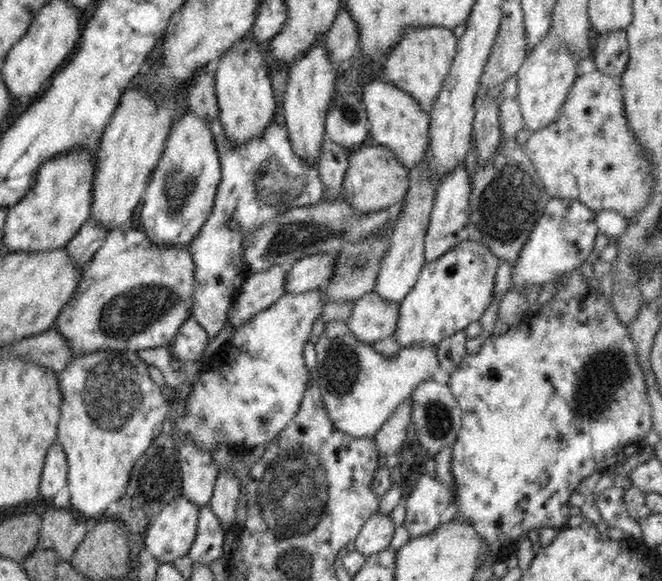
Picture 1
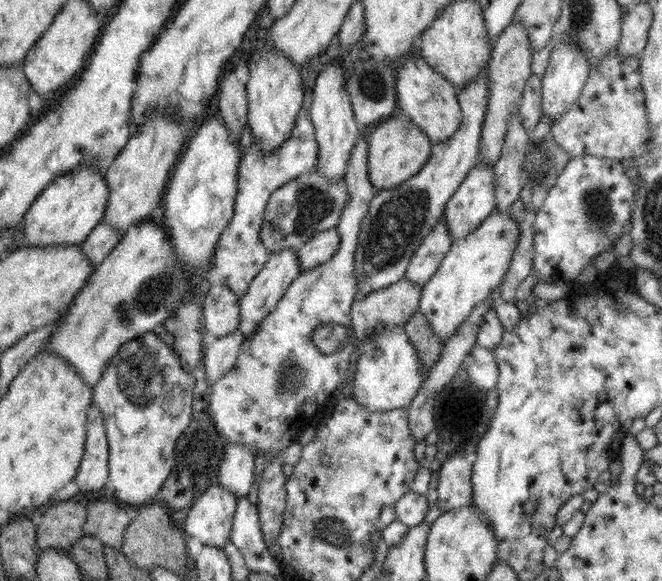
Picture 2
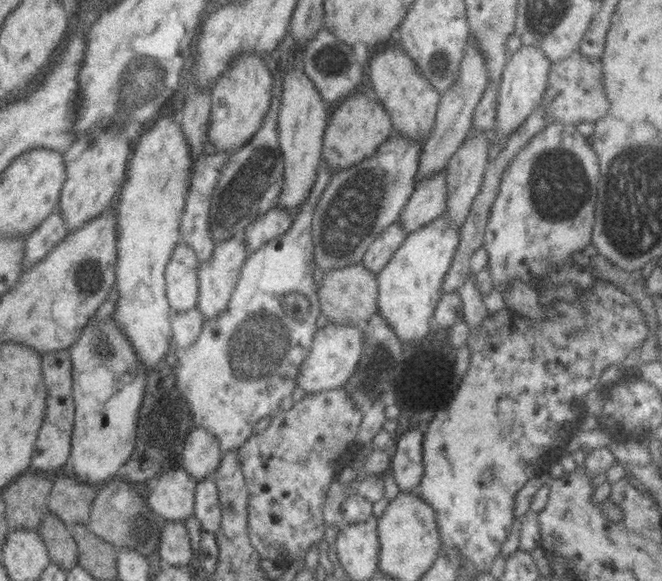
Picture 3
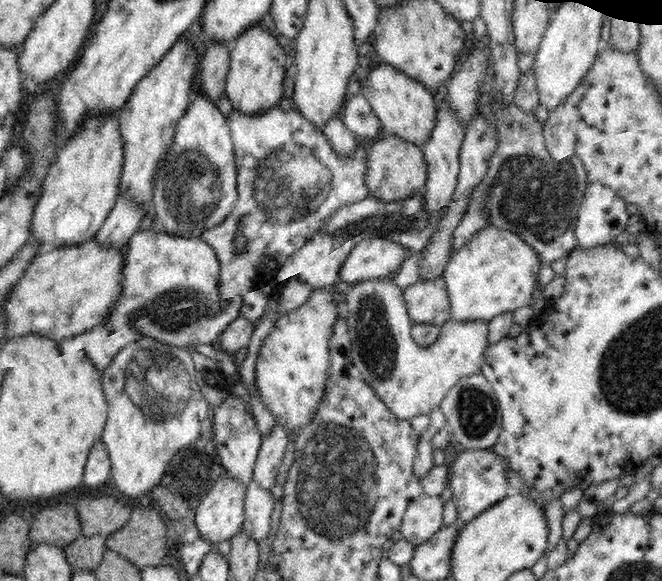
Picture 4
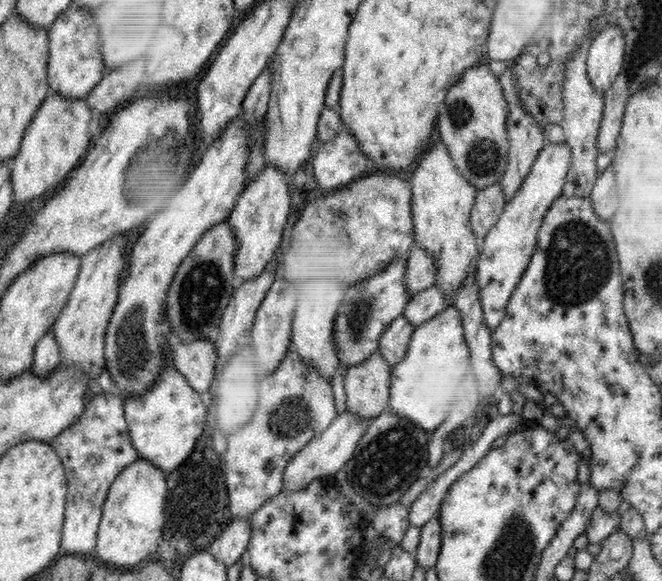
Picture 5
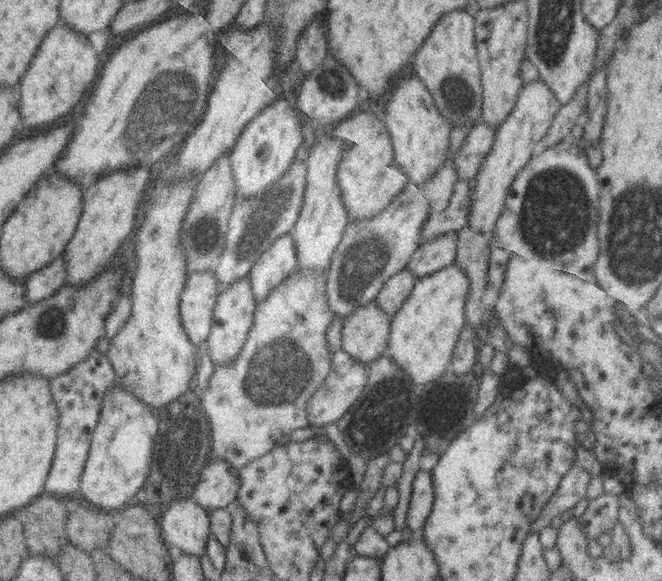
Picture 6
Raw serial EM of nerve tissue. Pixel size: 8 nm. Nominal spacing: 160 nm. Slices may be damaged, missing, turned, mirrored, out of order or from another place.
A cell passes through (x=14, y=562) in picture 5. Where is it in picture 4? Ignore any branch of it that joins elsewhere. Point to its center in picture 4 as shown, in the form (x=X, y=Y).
(x=51, y=410)

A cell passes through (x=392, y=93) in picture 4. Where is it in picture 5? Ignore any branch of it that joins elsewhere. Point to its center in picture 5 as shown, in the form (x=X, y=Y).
(x=443, y=201)

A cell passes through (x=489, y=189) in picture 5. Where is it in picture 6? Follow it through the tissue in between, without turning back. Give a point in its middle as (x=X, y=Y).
(x=471, y=155)

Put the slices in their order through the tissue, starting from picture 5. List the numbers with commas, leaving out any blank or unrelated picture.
5, 6, 3, 2, 1, 4

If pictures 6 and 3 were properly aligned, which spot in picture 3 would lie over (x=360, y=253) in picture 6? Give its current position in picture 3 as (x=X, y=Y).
(x=332, y=226)

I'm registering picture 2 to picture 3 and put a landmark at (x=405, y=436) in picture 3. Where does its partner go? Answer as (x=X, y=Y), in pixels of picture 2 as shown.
(x=437, y=464)

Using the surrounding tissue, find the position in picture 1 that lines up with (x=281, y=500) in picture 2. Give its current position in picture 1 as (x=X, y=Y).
(x=234, y=528)

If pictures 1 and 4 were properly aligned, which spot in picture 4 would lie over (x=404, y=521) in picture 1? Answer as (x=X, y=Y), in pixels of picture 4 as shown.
(x=442, y=511)

